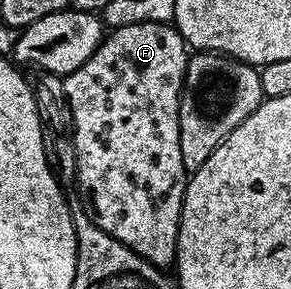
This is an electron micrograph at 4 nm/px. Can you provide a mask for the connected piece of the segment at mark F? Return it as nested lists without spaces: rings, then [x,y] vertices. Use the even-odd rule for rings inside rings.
[[[139,22],[108,31],[95,53],[61,80],[61,91],[71,103],[75,123],[73,167],[79,171],[78,195],[83,207],[105,234],[164,270],[175,263],[179,219],[189,179],[188,170],[181,162],[179,137],[179,96],[183,93],[188,59],[188,45],[174,26]]]

